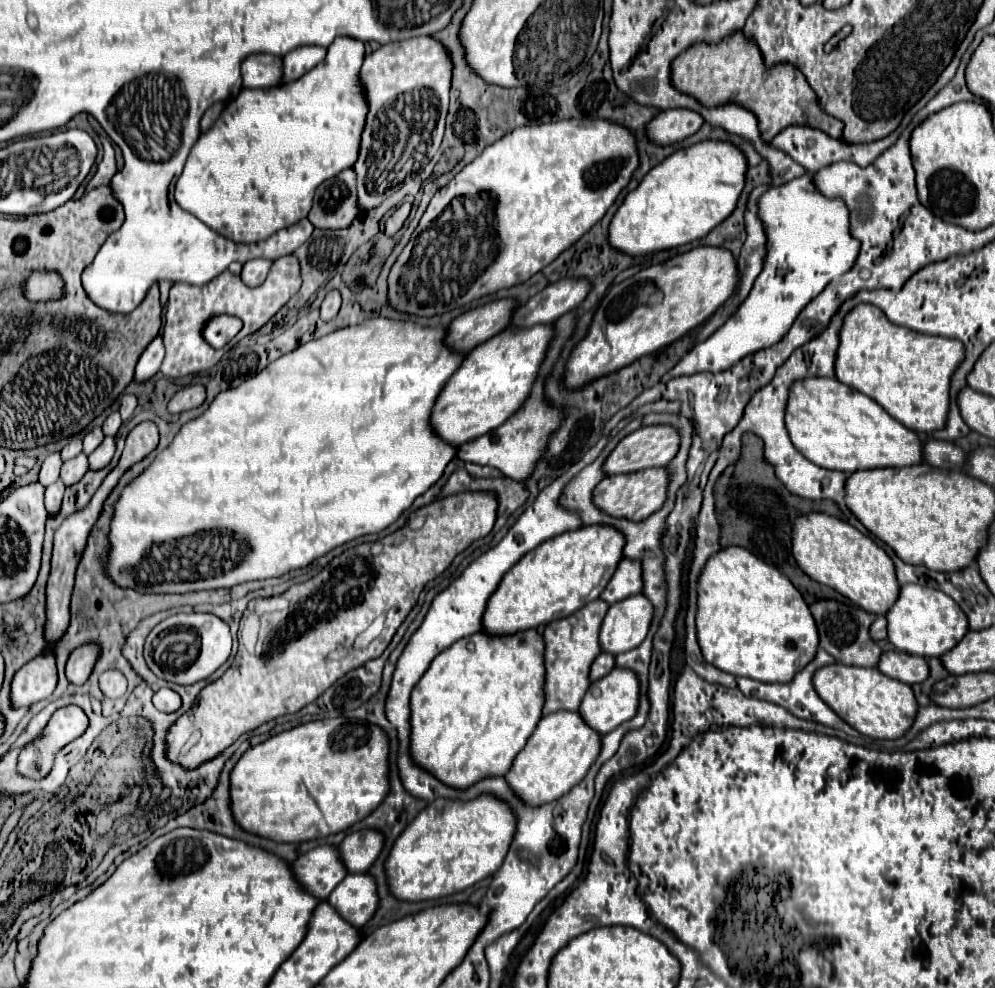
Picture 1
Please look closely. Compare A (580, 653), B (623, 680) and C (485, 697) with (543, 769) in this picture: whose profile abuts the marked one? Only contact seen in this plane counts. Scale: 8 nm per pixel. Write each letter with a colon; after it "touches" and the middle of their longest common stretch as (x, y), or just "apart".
A: touches (559, 710)
B: touches (589, 725)
C: touches (523, 747)

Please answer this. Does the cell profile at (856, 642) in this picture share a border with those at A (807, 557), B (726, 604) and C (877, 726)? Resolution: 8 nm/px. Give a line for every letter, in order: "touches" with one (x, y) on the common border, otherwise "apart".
A: touches (862, 608)
B: touches (814, 623)
C: touches (854, 665)

